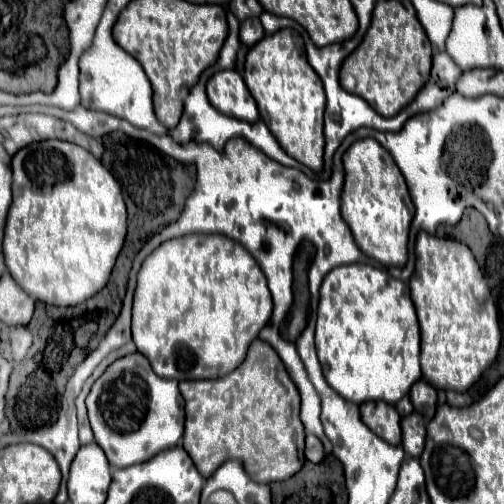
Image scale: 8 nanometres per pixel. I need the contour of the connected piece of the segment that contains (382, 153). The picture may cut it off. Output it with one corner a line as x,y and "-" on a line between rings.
363,138
345,152
343,164
345,188
341,194
341,212
357,246
383,266
405,266
409,258
407,242
415,206
393,156
377,140

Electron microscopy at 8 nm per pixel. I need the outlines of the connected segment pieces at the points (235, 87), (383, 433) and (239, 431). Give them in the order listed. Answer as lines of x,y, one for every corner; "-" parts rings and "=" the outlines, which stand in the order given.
235,70
217,72
207,82
207,96
211,104
227,116
247,120
247,122
259,120
257,104
249,94
249,90
245,90
245,82
241,74
=
367,402
361,404
363,422
385,442
399,446
401,436
401,416
391,404
383,402
=
255,340
245,362
219,380
179,382
185,398
183,448
209,478
225,460
239,458
247,474
259,482
279,482
295,476
305,462
305,428
299,418
301,396
279,354
263,340

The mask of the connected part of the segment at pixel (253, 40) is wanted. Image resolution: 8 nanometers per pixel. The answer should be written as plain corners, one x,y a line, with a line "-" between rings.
251,18
251,20
241,22
239,36
241,36
241,42
243,42
245,46
253,46
253,44
257,44
257,42
265,36
265,30
263,30
259,18

